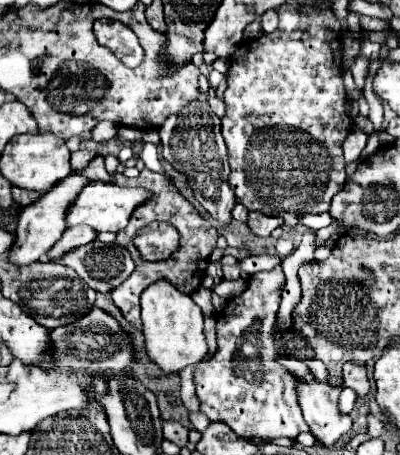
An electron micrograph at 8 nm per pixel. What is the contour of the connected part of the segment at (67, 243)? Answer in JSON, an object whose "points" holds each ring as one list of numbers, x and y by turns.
{"points":[[86,226,68,228,68,230,62,234,62,238,50,248,50,252,48,252,48,262,58,262,66,252,90,244,90,242,94,240,94,236,96,236,96,232,94,232,94,230,88,230]]}

